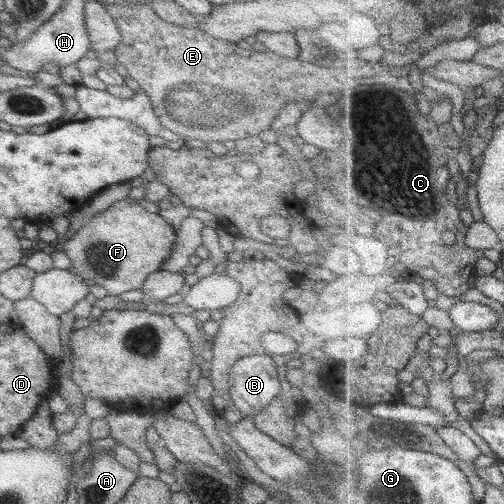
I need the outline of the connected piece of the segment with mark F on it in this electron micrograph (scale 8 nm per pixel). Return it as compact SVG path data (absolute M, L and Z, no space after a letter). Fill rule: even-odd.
M126 197L111 204L105 211L89 217L63 244L62 251L71 262L70 270L84 277L88 283L102 286L107 295L120 295L121 292L127 292L127 290L139 289L148 274L159 270L175 244L176 234L171 225L160 215L147 212L135 201Z

